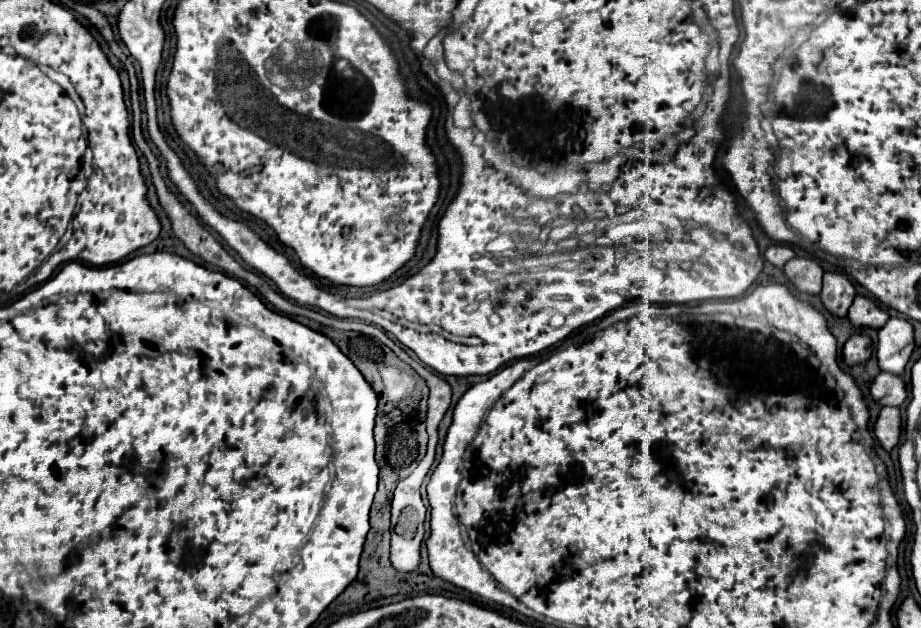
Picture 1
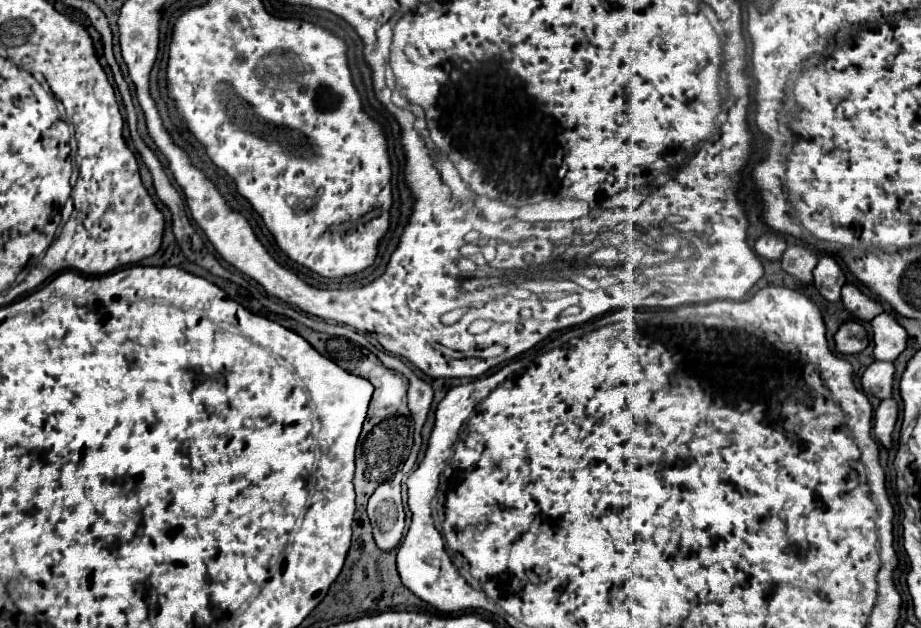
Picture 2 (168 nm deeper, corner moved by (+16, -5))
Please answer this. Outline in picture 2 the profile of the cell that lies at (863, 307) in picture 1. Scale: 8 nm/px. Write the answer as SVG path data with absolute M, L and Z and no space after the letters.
M844 284L842 304L856 320L864 320L864 322L870 322L874 316L878 316L882 312L882 304L870 296L866 296L854 284Z

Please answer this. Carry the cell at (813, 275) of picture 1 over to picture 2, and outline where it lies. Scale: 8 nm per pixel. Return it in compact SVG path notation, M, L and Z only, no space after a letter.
M790 246L782 256L782 270L804 284L812 282L812 270L818 262L816 254L804 246Z

